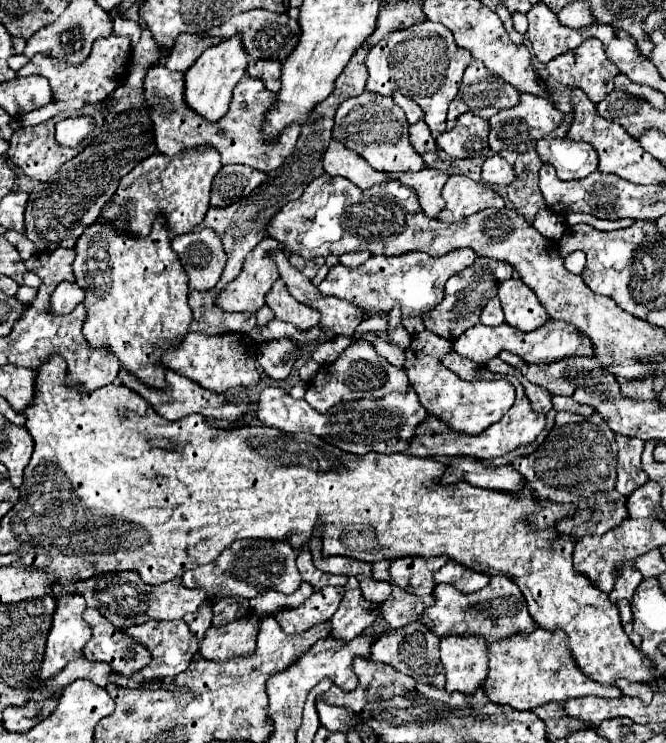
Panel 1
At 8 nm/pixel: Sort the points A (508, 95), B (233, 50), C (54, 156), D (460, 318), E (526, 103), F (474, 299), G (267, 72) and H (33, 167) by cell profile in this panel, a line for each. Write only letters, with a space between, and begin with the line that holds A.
A
B
C H
D F
E
G

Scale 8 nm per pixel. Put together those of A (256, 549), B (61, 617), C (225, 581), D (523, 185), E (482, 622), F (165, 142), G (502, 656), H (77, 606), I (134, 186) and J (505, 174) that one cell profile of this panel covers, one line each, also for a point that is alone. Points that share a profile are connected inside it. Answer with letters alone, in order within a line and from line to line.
A C
B H
D
E
F
G
I
J

